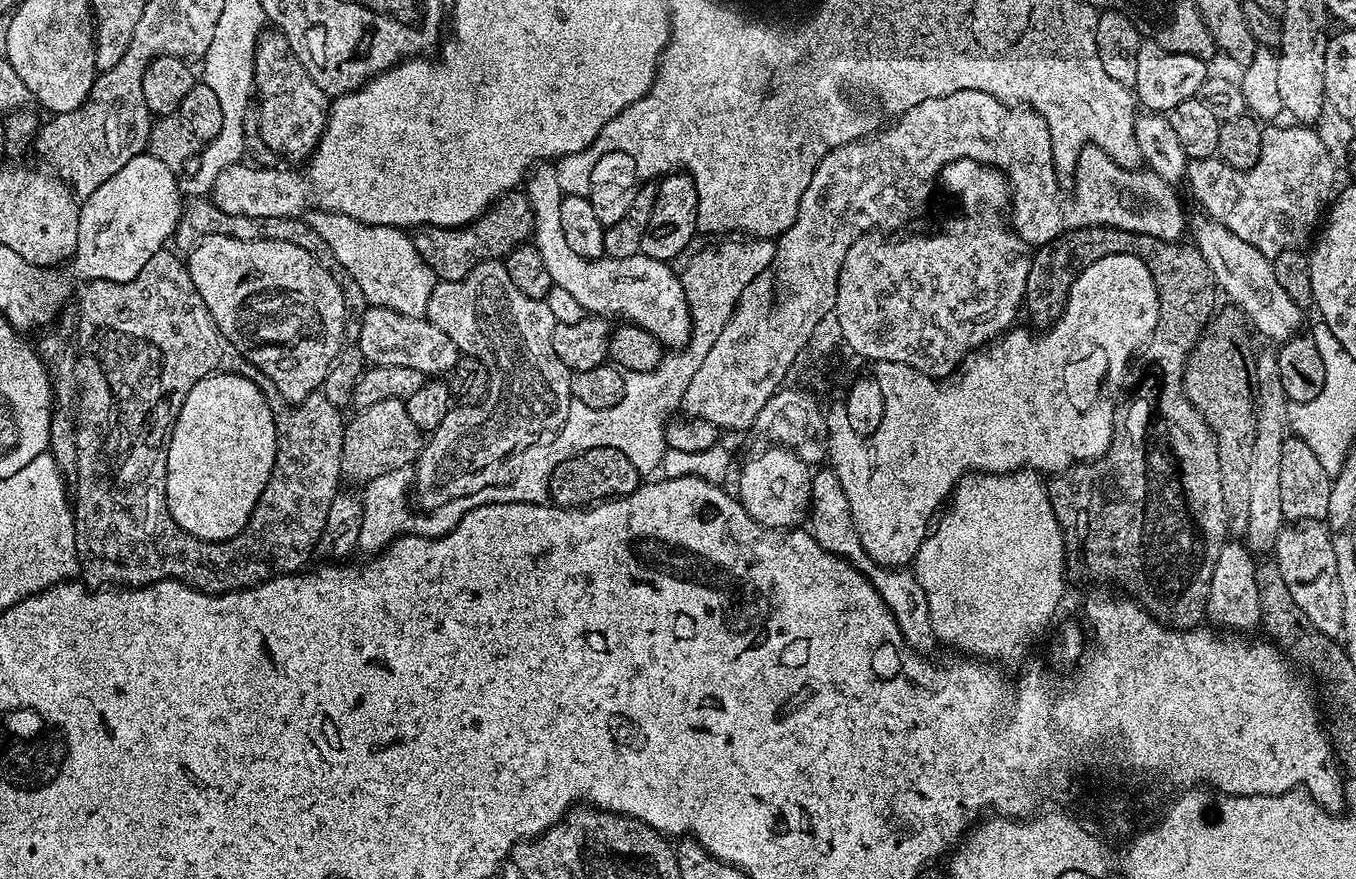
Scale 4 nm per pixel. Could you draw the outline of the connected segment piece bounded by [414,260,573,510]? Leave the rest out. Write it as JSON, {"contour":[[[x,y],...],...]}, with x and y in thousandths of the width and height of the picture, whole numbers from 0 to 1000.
{"contour":[[[359,296],[353,303],[350,303],[350,307],[347,307],[347,312],[344,312],[344,316],[324,320],[322,329],[317,334],[316,358],[314,362],[320,371],[323,371],[323,375],[326,375],[326,380],[329,380],[332,385],[332,389],[335,389],[341,404],[349,405],[353,410],[361,412],[362,419],[360,425],[360,447],[357,449],[357,455],[355,460],[353,462],[344,462],[343,464],[334,462],[329,471],[329,476],[326,476],[326,485],[323,485],[315,497],[313,510],[305,524],[306,572],[308,569],[313,577],[311,579],[318,580],[326,576],[329,571],[332,571],[335,567],[344,567],[356,555],[363,555],[368,552],[370,546],[369,536],[372,532],[372,522],[378,518],[378,520],[380,520],[392,505],[400,505],[402,501],[406,501],[417,480],[417,473],[420,470],[420,460],[423,453],[422,445],[420,444],[422,424],[419,422],[419,418],[414,412],[414,407],[412,407],[412,403],[409,403],[409,375],[410,374],[411,366],[409,357],[406,355],[406,348],[403,347],[402,340],[395,341],[388,334],[385,334],[385,330],[382,330],[382,325],[379,325],[379,321],[376,321],[376,312],[371,298],[368,296]]]}

